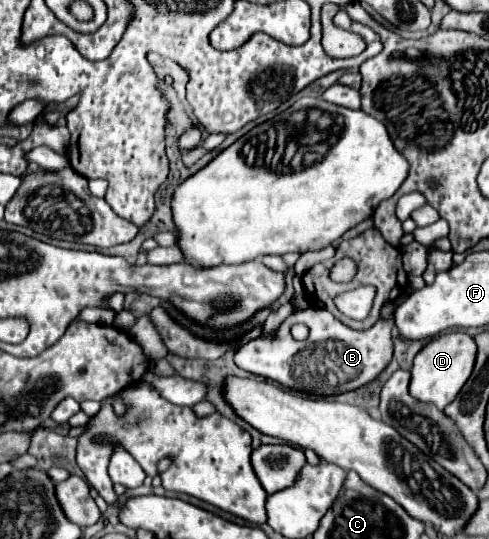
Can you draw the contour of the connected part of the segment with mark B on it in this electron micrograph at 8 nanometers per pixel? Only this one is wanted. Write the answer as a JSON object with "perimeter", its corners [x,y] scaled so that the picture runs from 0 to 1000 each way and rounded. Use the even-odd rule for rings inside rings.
{"perimeter":[[[630,570],[626,577],[605,577],[593,584],[560,625],[552,629],[519,629],[491,644],[479,659],[479,670],[491,685],[556,703],[581,718],[622,725],[634,733],[695,733],[720,722],[732,722],[757,707],[765,707],[802,670],[806,659],[806,581],[789,592],[773,592],[748,614],[724,614],[695,599],[667,573]],[[622,599],[634,614],[626,633],[605,633],[593,618],[597,603]]]}

